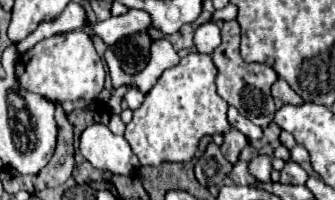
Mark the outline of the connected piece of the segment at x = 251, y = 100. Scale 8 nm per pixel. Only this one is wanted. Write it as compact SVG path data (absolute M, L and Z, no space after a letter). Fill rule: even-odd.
M236 20L224 22L222 44L214 50L212 58L218 68L218 78L216 78L218 94L256 126L260 128L270 126L276 114L276 104L270 90L272 90L272 84L278 80L278 74L266 64L248 64L240 58L240 24Z

